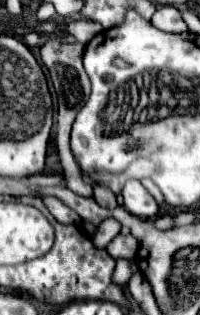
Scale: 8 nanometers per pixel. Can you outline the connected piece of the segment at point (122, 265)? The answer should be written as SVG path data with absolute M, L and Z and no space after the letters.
M118 260L116 270L114 270L114 274L112 274L114 284L118 284L118 286L126 286L126 284L128 284L128 280L130 280L130 276L132 276L130 260Z

